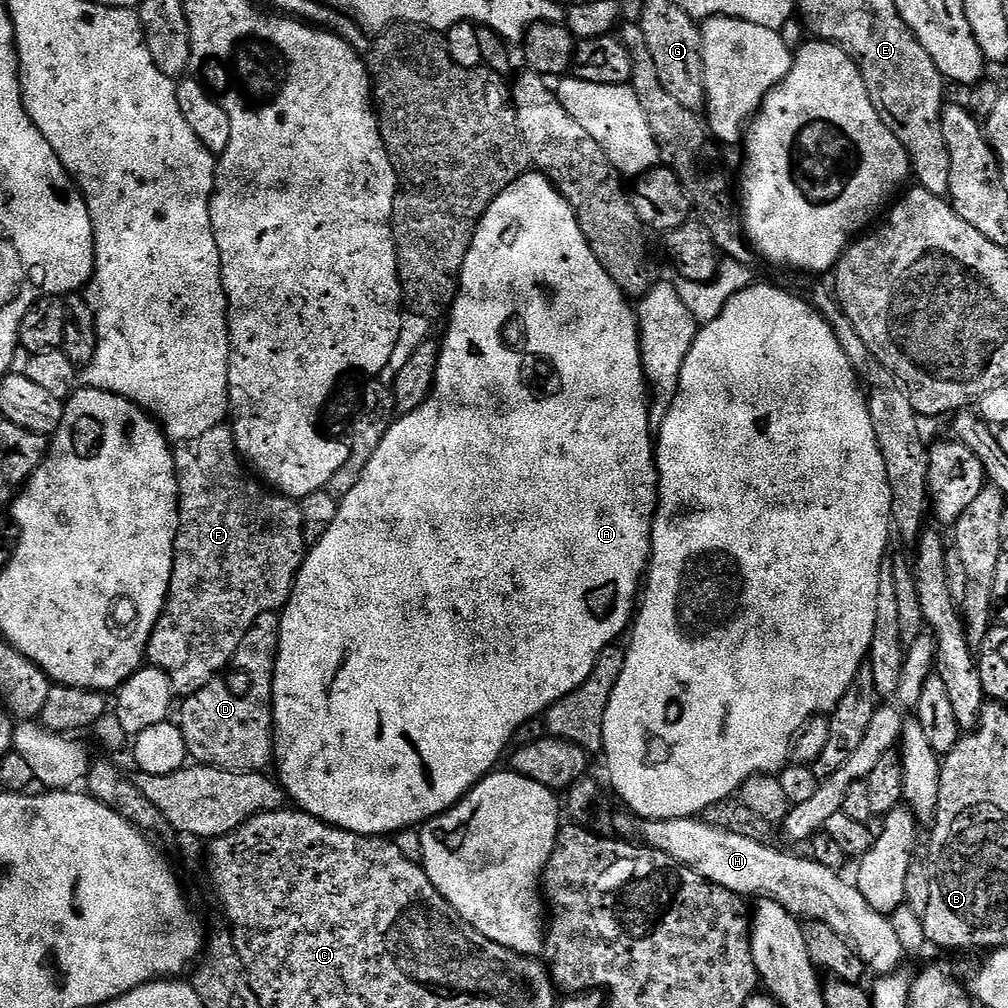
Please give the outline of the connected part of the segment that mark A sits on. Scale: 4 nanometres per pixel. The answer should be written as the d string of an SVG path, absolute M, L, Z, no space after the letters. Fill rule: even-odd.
M525 171L508 189L492 203L476 227L470 250L464 259L460 271L460 286L456 290L456 298L447 317L448 329L444 332L444 340L439 341L440 361L436 371L436 385L428 395L428 401L418 410L405 412L392 425L382 438L378 450L366 462L354 490L346 494L340 501L338 518L334 518L334 526L322 534L317 544L307 549L304 564L296 576L296 585L292 587L292 597L279 613L280 641L276 655L276 668L272 672L272 738L274 741L274 769L278 783L284 790L285 797L299 811L308 812L322 822L332 824L354 834L363 836L391 837L391 832L404 832L407 828L415 829L425 822L441 816L447 808L453 808L470 789L489 775L497 767L500 755L509 751L508 743L513 743L518 726L543 717L554 702L558 702L566 694L570 694L594 670L594 662L598 662L598 654L610 644L615 644L620 635L629 631L638 608L638 597L642 592L642 581L645 579L652 554L652 519L656 517L656 501L658 499L658 477L656 475L656 453L654 451L654 424L648 421L650 412L650 389L644 378L642 354L640 353L640 326L637 313L630 305L629 297L606 274L606 270L594 258L594 250L586 242L582 230L576 221L570 202L566 202L557 188L540 175L539 171Z

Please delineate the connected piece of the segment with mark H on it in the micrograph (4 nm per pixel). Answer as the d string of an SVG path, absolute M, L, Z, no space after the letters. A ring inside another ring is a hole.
M635 815L620 816L616 820L616 828L621 837L632 838L637 832L641 836L647 847L657 851L665 852L674 862L694 870L702 878L706 878L711 884L722 886L726 890L735 892L738 896L745 898L769 898L778 902L782 907L791 912L797 918L807 918L808 920L820 920L830 930L834 930L842 938L846 938L848 943L856 949L856 953L864 959L865 965L872 968L876 974L892 974L903 962L906 956L906 949L902 942L898 942L898 934L894 934L894 926L887 915L879 913L866 902L862 894L856 888L851 879L843 880L841 873L834 869L818 863L807 855L795 856L792 852L783 852L780 848L771 848L768 844L763 844L756 836L743 836L737 832L730 832L726 828L715 828L704 823L700 818L689 818L686 820L646 820L637 819Z

